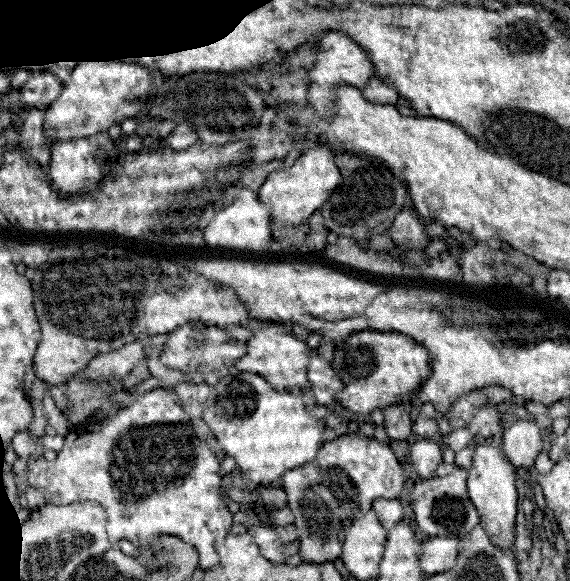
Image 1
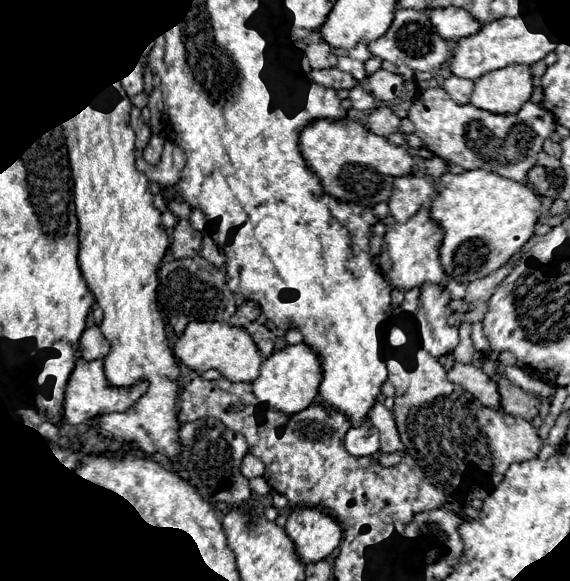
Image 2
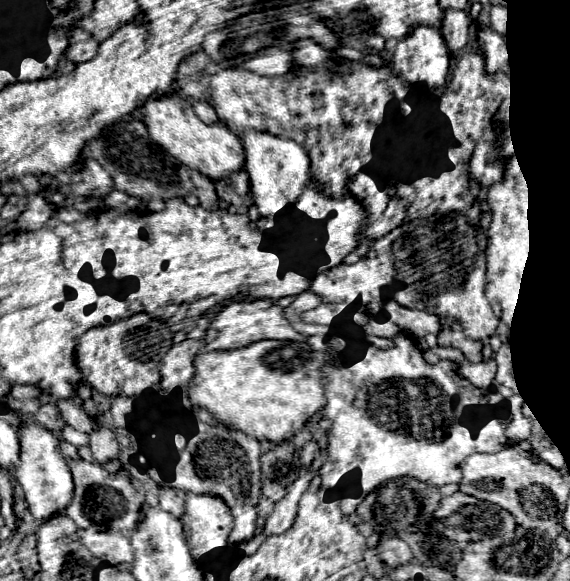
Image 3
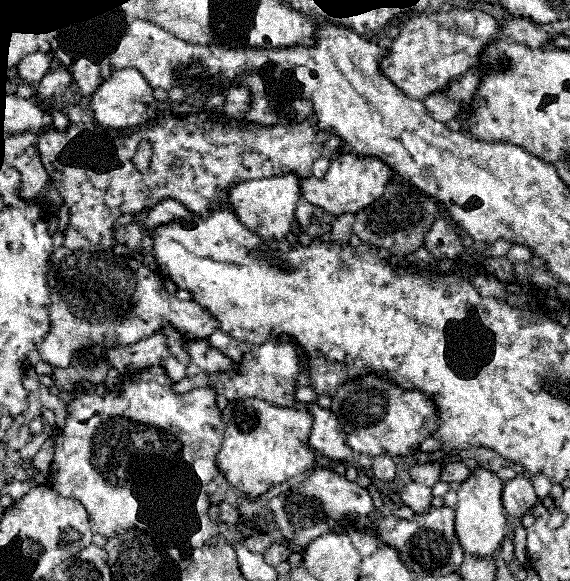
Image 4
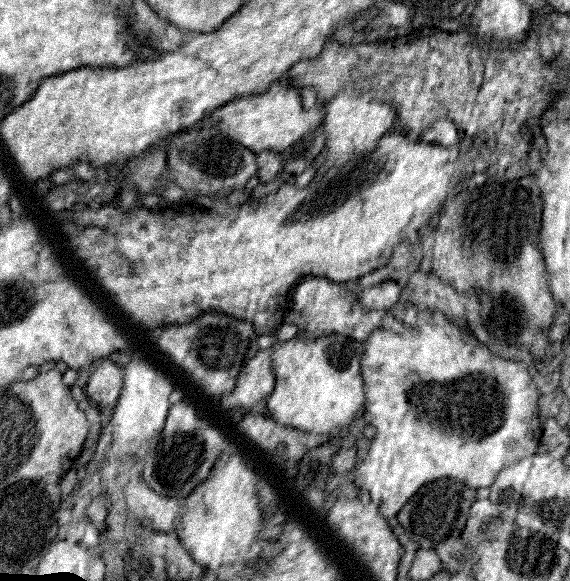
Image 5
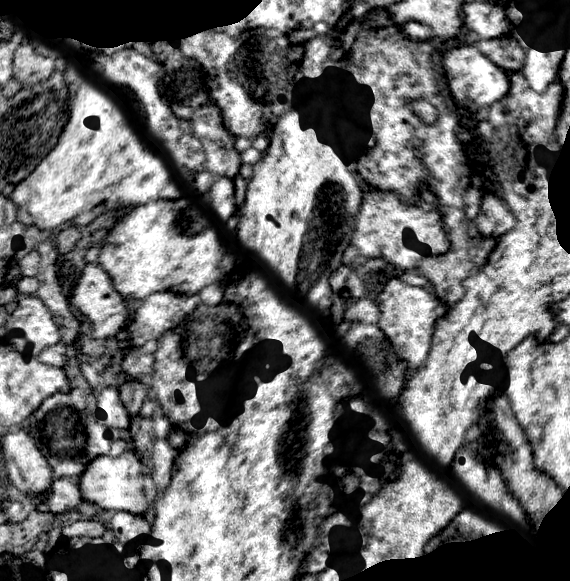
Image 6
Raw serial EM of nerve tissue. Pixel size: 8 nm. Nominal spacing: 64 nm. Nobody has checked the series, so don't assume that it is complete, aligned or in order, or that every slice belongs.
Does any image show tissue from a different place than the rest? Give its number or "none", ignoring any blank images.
none

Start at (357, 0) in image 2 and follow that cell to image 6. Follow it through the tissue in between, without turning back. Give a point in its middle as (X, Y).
(127, 484)

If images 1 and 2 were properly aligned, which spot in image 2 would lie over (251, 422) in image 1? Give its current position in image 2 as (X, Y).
(491, 233)

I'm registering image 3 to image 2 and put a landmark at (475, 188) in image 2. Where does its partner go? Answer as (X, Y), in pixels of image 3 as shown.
(223, 406)

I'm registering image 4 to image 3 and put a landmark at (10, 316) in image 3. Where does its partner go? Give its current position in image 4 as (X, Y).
(502, 383)

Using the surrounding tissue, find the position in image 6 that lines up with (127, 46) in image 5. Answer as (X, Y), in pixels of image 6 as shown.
(477, 450)

